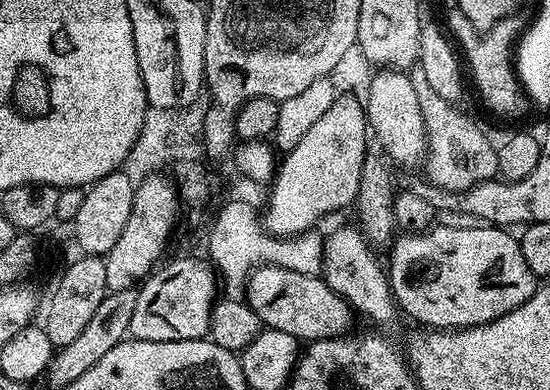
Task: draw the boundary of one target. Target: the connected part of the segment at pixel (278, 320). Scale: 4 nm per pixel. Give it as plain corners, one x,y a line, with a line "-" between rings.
276,266
259,267
247,278
246,301
250,305
250,309
254,309
254,313
258,313
261,324
265,328
290,333
290,337
301,341
335,339
347,335
353,330
354,312
352,306
338,293
334,293
334,289
330,289
320,275
307,275

